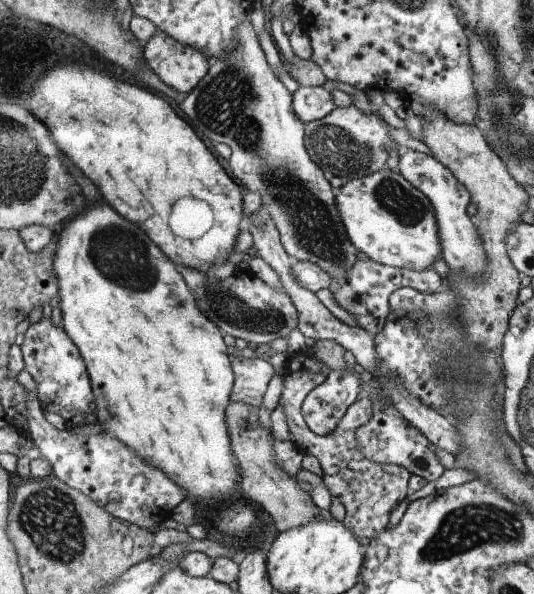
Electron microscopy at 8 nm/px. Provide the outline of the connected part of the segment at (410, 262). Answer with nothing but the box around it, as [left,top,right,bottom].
[334,168,444,270]

